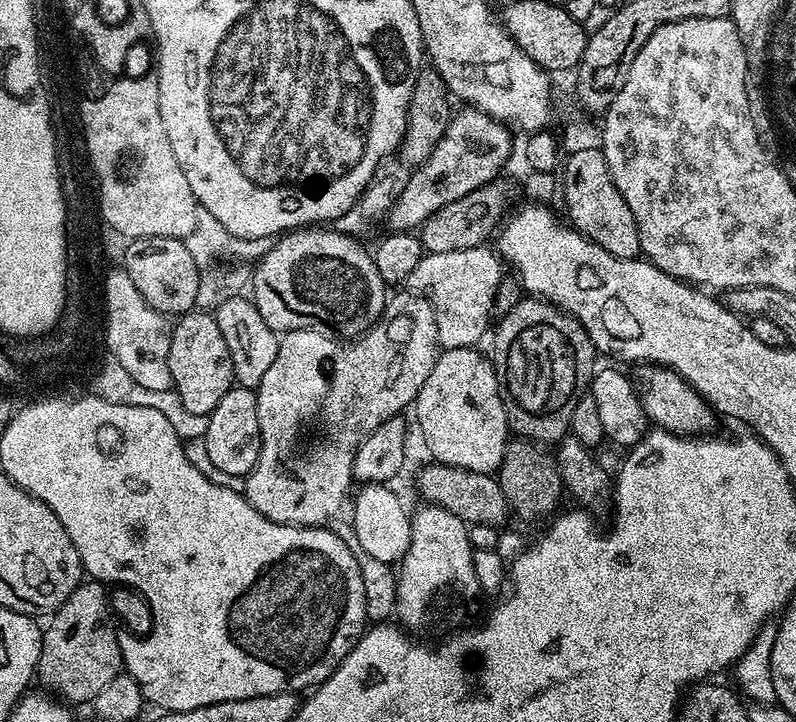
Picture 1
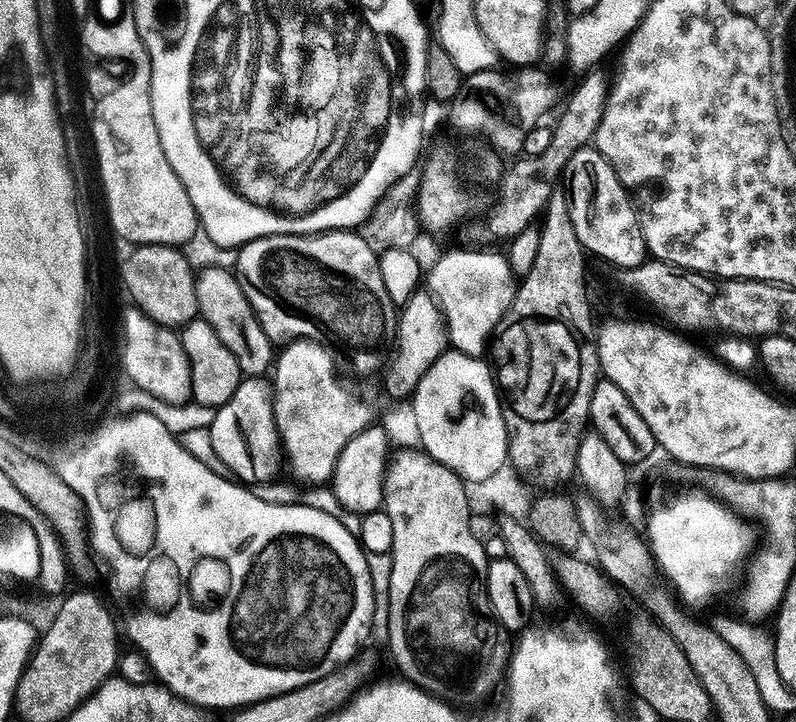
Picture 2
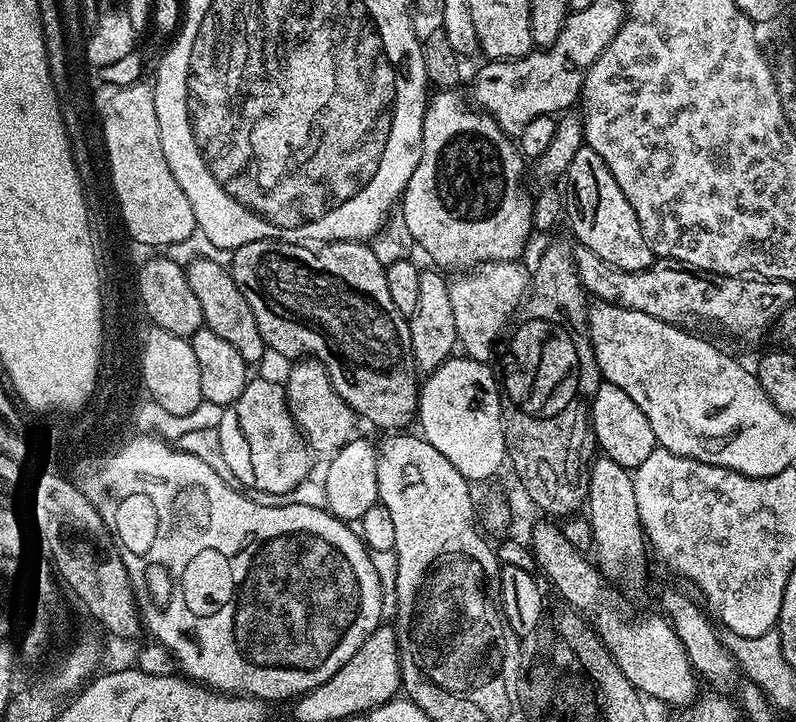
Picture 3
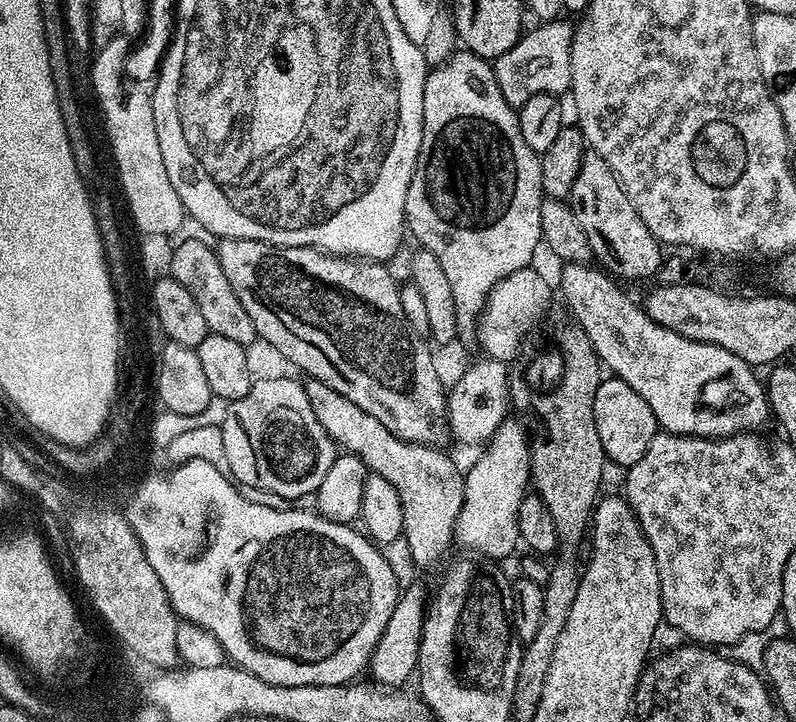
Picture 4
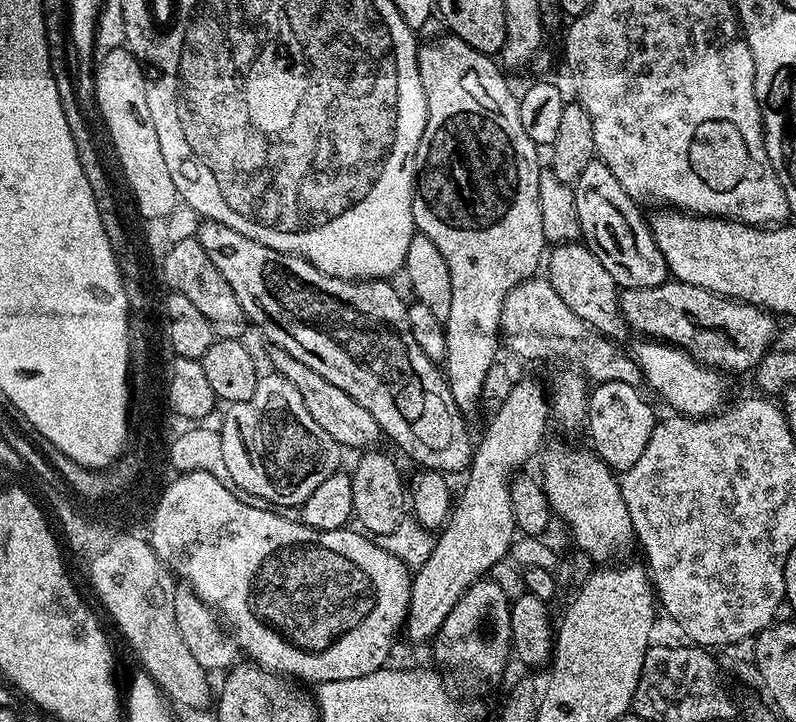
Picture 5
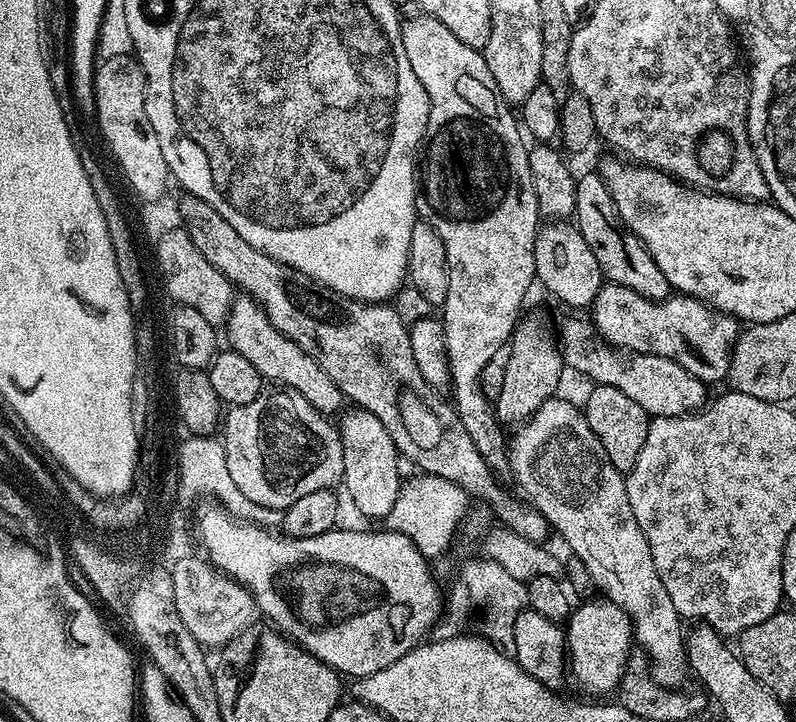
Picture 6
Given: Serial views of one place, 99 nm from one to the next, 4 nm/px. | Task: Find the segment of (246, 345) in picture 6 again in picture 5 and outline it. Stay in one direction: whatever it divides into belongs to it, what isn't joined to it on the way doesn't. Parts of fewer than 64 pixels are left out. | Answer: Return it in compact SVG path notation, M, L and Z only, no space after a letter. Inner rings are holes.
M273 347L271 351L271 371L277 376L286 378L296 387L298 394L302 394L302 402L306 402L306 410L310 410L310 418L314 418L314 422L318 422L318 426L322 426L322 430L326 430L326 434L330 434L330 438L334 438L336 444L345 449L360 447L363 449L365 446L375 445L372 443L376 439L381 439L380 427L378 422L374 422L370 410L362 410L362 406L358 406L358 402L354 402L354 398L350 398L346 390L338 390L338 386L326 382L322 374L314 374L310 366L302 366L302 362L286 354L286 350Z

